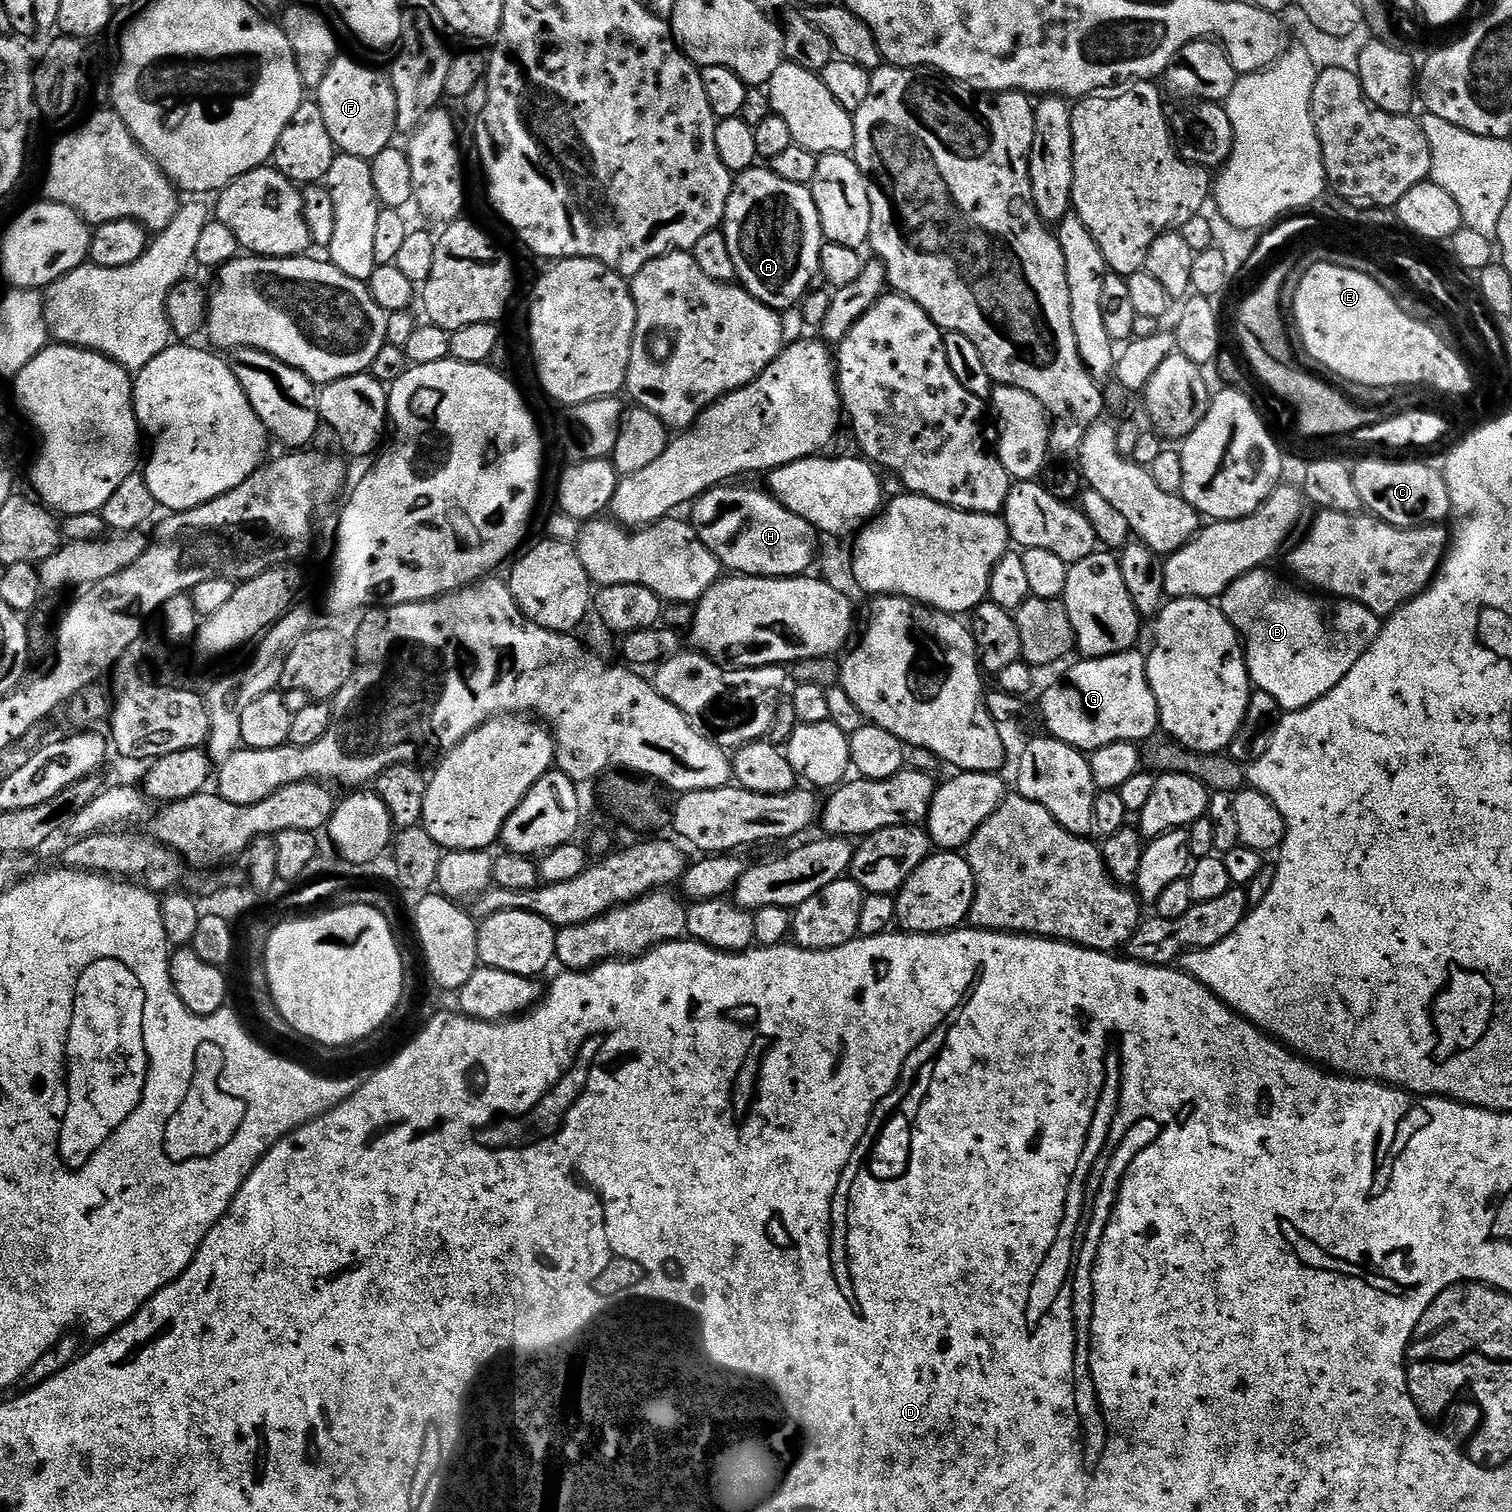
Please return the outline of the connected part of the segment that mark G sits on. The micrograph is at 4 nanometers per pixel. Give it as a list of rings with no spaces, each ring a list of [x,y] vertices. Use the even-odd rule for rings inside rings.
[[[1136,651],[1119,652],[1097,660],[1077,659],[1064,679],[1039,697],[1047,735],[1085,754],[1118,742],[1143,742],[1157,735],[1158,702],[1148,681],[1145,653]]]

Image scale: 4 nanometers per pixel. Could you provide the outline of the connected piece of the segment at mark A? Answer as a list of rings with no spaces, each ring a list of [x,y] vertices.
[[[760,167],[747,168],[735,177],[732,193],[726,202],[722,231],[726,243],[730,245],[736,275],[743,288],[767,308],[785,310],[784,308],[792,308],[797,303],[796,308],[813,287],[812,279],[821,275],[820,259],[826,243],[822,218],[811,187],[786,182],[786,178],[778,178],[771,167]]]

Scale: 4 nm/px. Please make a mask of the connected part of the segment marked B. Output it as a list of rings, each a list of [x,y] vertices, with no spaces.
[[[1268,570],[1248,572],[1229,586],[1218,604],[1224,617],[1232,623],[1244,645],[1244,659],[1248,662],[1249,677],[1257,689],[1273,696],[1284,710],[1308,708],[1316,700],[1322,699],[1346,674],[1358,658],[1372,645],[1382,627],[1381,617],[1374,615],[1369,608],[1355,604],[1353,600],[1320,598],[1315,600],[1307,591],[1295,592],[1287,588]]]

